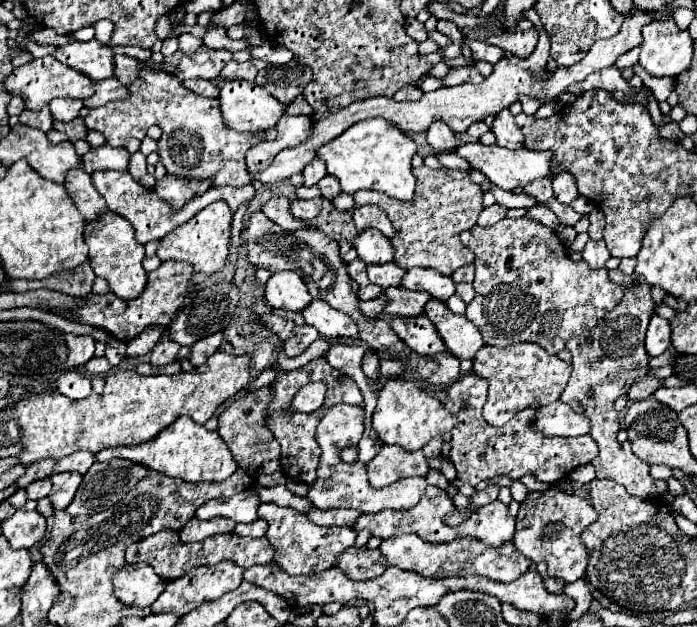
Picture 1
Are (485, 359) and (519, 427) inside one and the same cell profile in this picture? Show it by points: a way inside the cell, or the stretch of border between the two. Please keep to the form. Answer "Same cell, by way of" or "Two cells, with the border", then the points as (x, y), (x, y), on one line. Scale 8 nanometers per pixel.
Two cells, with the border (483, 416), (489, 425), (502, 427), (521, 411), (528, 408), (535, 410)

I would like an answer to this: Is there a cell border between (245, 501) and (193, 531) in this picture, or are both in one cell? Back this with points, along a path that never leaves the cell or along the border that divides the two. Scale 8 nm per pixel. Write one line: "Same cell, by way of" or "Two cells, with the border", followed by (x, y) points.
Two cells, with the border (196, 516), (199, 519), (204, 520), (212, 519), (213, 517), (224, 517), (227, 519), (231, 519), (231, 521), (235, 522), (236, 524)

